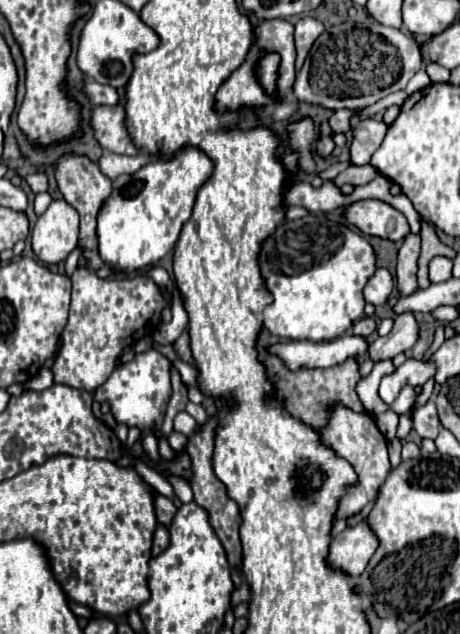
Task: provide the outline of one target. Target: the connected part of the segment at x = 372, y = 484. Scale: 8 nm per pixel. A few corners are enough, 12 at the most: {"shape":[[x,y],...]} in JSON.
{"shape":[[338,409],[322,441],[348,459],[358,485],[338,519],[376,497],[390,471],[388,441],[366,413]]}

